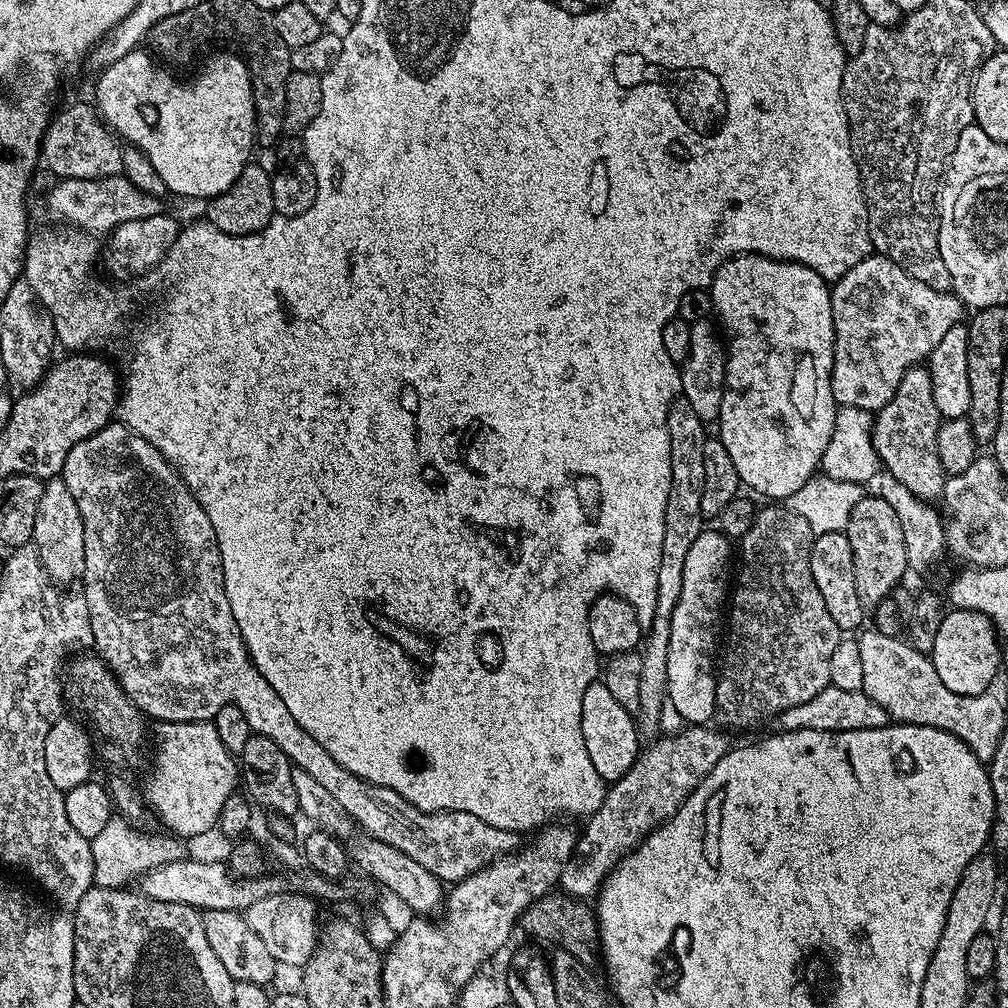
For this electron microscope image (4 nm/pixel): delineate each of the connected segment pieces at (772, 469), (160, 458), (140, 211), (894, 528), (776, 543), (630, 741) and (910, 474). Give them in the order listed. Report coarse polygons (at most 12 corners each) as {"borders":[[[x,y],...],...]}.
{"borders":[[[768,256],[712,275],[718,438],[787,501],[834,434],[829,281]],[[66,454],[95,655],[156,722],[227,704],[367,835],[456,885],[521,847],[350,774],[248,656],[180,473]],[[123,174],[61,179],[48,216],[81,232],[111,234],[162,212],[161,197]],[[864,494],[846,531],[866,610],[909,571],[902,522]],[[761,507],[738,540],[716,710],[775,718],[831,685],[814,533]],[[603,680],[582,696],[582,738],[608,784],[642,750],[633,713]],[[927,367],[875,413],[885,473],[918,499],[943,497],[946,473]]]}

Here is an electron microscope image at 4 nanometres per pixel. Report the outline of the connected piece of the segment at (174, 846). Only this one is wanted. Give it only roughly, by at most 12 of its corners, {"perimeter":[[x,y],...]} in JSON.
{"perimeter":[[110,822],[90,842],[95,883],[121,888],[185,857],[172,836]]}

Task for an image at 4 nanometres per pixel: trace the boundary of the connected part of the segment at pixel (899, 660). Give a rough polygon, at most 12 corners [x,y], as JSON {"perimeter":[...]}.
{"perimeter":[[861,631],[862,690],[893,721],[946,730],[992,760],[991,691],[954,694],[929,653]]}

